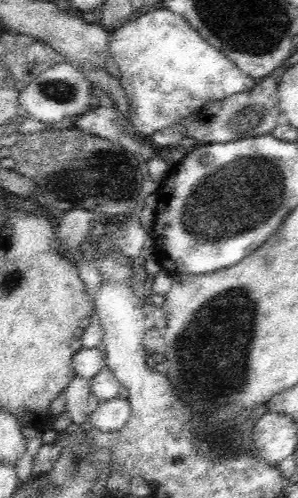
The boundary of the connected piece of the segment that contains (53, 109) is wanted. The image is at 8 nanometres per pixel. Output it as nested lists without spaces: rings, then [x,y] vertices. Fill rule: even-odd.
[[[61,62],[39,74],[20,91],[19,106],[22,106],[32,119],[52,123],[84,114],[90,109],[88,104],[90,96],[93,95],[93,84],[84,77],[82,71],[71,63]]]

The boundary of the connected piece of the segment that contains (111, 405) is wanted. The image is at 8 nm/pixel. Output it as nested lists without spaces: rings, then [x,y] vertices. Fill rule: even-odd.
[[[116,396],[111,400],[99,402],[88,419],[97,432],[118,432],[126,425],[130,414],[129,401]]]

